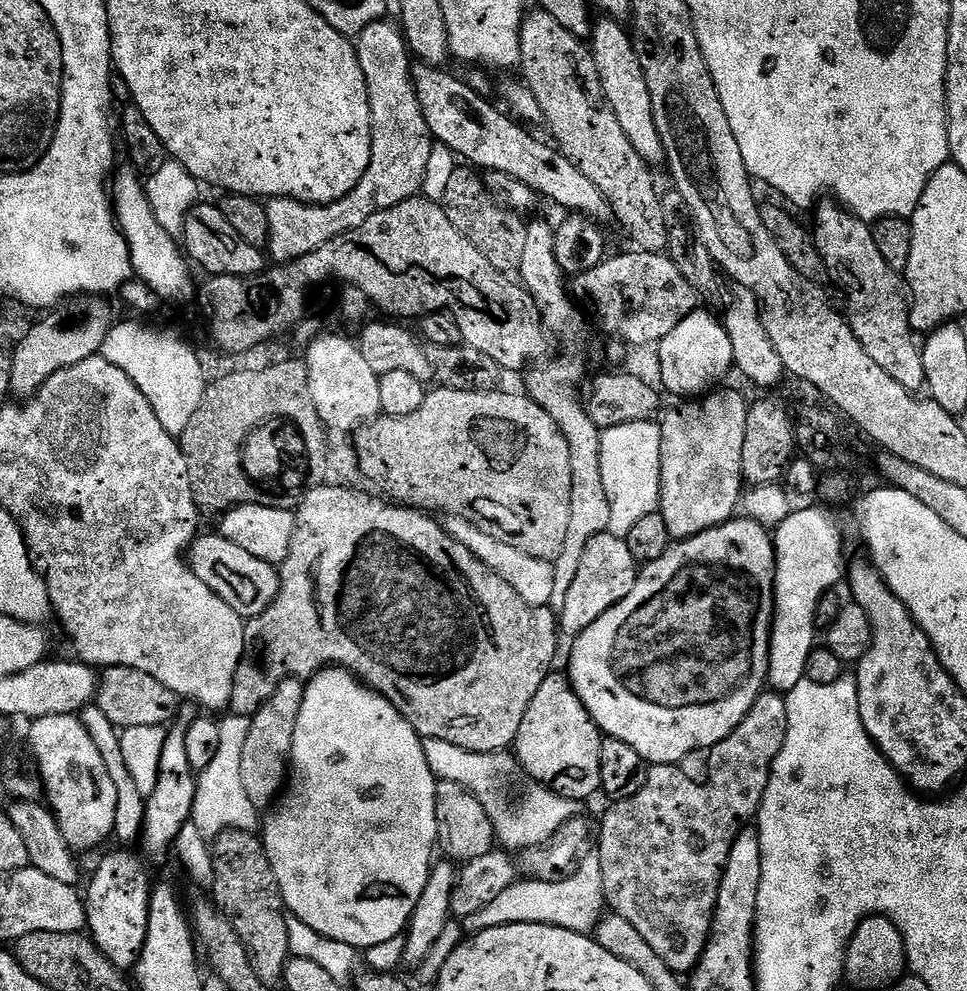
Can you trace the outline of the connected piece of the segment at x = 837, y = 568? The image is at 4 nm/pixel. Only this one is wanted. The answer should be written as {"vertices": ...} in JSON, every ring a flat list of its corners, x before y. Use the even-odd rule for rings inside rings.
{"vertices":[[797,507,774,529,776,607,772,618,772,645,768,647,767,682,773,692,791,694,805,680,806,658,817,643,816,609,822,604,820,596,826,595,846,576,844,536,839,522,824,508]]}

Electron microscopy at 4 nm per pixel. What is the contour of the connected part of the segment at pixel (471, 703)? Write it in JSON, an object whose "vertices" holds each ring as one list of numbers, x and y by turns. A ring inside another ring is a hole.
{"vertices":[[327,482,312,488,301,498,295,509,294,542,290,542,290,554,286,554,283,564,278,568,278,594,265,612,251,617,245,623,244,657,240,659,238,674,234,674,231,715,251,718,274,694,274,690,283,680,311,678,317,672,335,666,352,673,360,683,386,697,424,740,442,738,442,742,458,746,464,752,503,752,511,749,516,743,518,726,522,726,522,717,526,714,534,694,538,694,538,686,542,686,542,682,553,671,556,643,562,640,557,613,551,607,530,606,530,602,526,602,526,598,522,598,522,594,518,594,518,590,514,590,510,582,498,578,498,574,494,574,490,566,483,564,474,554,470,554,470,550,466,550,466,546,462,546,462,542,454,539,439,519,421,514,408,506,397,506,379,495,371,496,370,493,359,492,356,488,331,486,332,484]]}

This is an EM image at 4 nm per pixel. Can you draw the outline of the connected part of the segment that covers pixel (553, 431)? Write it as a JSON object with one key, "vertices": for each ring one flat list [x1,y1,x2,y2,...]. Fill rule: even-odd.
{"vertices":[[441,387,435,391,425,395,422,406,418,406,414,414,381,414,356,429,356,460,361,474,393,501,432,514,444,512,448,516,461,516,486,534,506,542,506,546,522,550,522,554,556,561,570,530,572,475,570,442,566,442,554,418,527,394,519,396,516,392,501,390,467,392]]}

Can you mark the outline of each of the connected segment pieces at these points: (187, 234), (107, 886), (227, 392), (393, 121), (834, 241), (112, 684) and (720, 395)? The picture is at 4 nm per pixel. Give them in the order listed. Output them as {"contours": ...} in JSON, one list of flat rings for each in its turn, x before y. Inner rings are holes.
{"contours":[[[197,203,195,208,186,214,186,226,182,237,182,248,187,259,191,261,197,269,205,268,209,277,213,276,257,276,265,271,266,256,263,251,250,242,243,240,233,228,230,222,222,214,222,210,215,203]],[[132,850,112,852,96,868,86,891,87,927,92,928,90,939,115,968,128,970,137,963,146,942,146,926,150,918,150,898,153,881,148,881,144,864]],[[291,358,282,365,254,373,236,372,205,387,202,402,198,410,194,410,194,418,190,418,186,430,178,438,180,449,188,459,190,486,201,513,223,514,240,504,267,503,257,485,244,473,242,452,252,425,277,412,298,418,304,430,310,430,310,442,318,442,324,433,318,432,316,426,320,416,310,394,310,374,303,359]],[[377,22,366,26,354,43,362,74,366,78,366,90,370,102,370,122,372,123,372,153,366,174,340,200,333,204,303,204,290,198,273,196,266,207,270,218,267,255,272,256,277,265,287,264,302,258,318,246,337,240,342,234,362,226,366,218,398,202,406,202,424,187,426,162,434,147,432,132,426,126,422,106,418,106,418,94,412,81,413,57,404,41,404,33,395,23]],[[832,198,821,199,815,205,815,212,814,239,829,273,844,283,844,292,848,295,846,319,850,330,854,330,854,338,862,342,862,350,866,350,898,386,913,394,923,393,926,370,922,366,922,348,910,322,910,292,905,277,882,258,869,221,859,220]],[[114,666,103,669,99,673,94,704,95,707,102,710,102,714,106,714,106,718,110,718,110,722,114,722,114,726,118,730,130,726,171,725,180,714,181,703,181,697,176,696,174,690,170,690,170,686,162,686,162,682,158,682,158,678,150,678,150,674,142,674,142,670,134,670,130,666]],[[718,388,703,397,688,400,670,409,660,420,660,507,659,512,666,528,677,541,697,536,733,519,744,492,742,470,743,439,749,401,736,390]]]}

